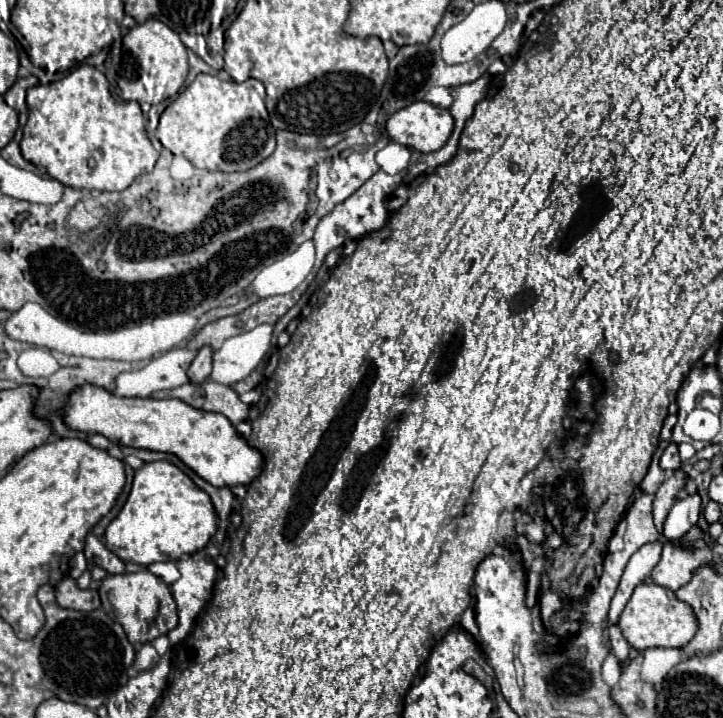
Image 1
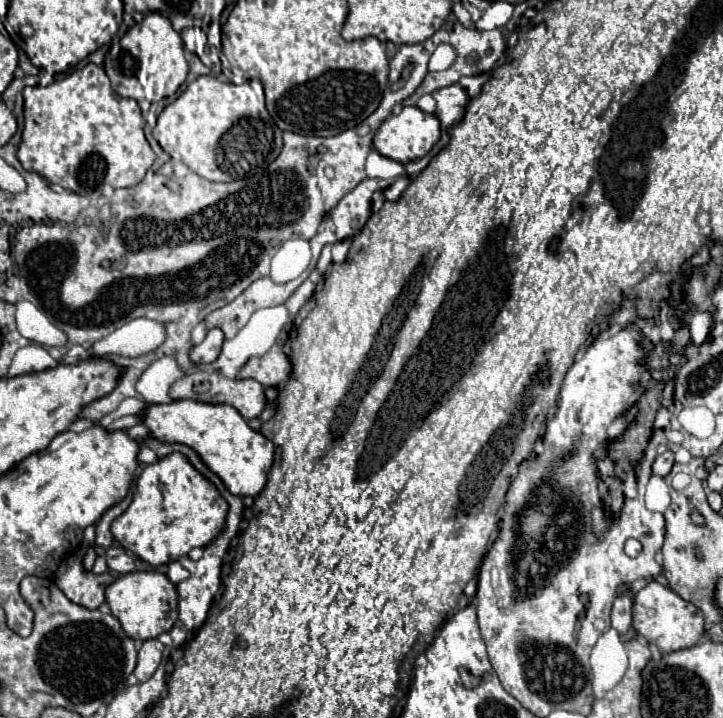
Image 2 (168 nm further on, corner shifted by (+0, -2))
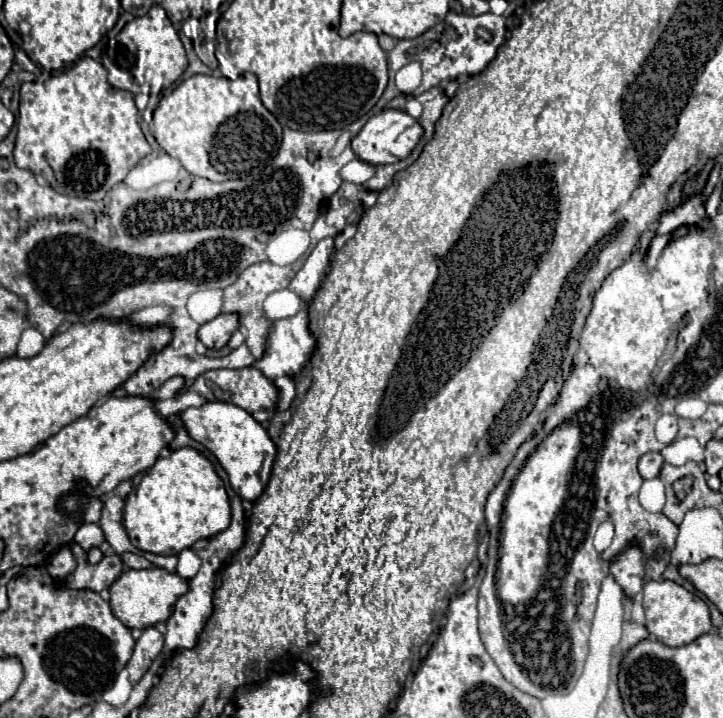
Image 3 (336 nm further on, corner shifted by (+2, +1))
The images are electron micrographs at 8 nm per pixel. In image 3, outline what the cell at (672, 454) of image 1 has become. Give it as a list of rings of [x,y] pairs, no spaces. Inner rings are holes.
[[[648,452],[638,462],[638,472],[642,478],[656,478],[660,474],[660,468],[664,464],[664,458],[658,452]]]

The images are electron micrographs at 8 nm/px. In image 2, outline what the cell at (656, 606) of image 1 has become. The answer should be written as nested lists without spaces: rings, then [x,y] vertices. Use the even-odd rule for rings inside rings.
[[[654,579],[634,595],[634,621],[632,621],[632,625],[640,635],[646,637],[648,643],[656,643],[662,653],[672,653],[672,651],[694,647],[706,631],[702,611],[694,603],[684,601],[670,587],[664,587]]]

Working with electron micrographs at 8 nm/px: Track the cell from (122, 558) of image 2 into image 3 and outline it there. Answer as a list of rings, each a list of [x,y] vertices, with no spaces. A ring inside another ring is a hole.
[[[126,552],[126,554],[120,554],[120,558],[122,558],[122,562],[124,562],[128,568],[140,570],[140,568],[150,568],[150,566],[152,566],[144,556],[138,556],[138,554]]]

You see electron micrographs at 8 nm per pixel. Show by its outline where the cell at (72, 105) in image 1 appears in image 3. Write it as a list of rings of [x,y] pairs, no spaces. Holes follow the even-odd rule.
[[[88,56],[44,84],[22,84],[19,95],[16,166],[42,174],[60,194],[102,200],[114,184],[120,184],[152,152],[140,130],[134,94],[112,88],[106,68]]]

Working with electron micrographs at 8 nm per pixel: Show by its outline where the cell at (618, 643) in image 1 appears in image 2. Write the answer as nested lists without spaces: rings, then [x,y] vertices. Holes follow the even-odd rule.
[[[632,593],[628,595],[618,595],[612,607],[612,627],[618,633],[626,633],[632,625],[632,607],[634,607],[634,597]]]

